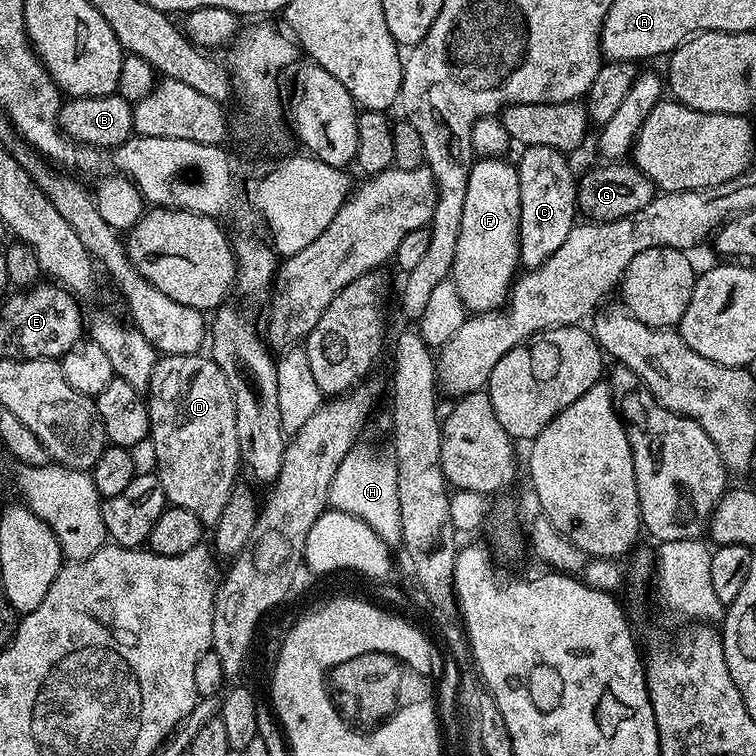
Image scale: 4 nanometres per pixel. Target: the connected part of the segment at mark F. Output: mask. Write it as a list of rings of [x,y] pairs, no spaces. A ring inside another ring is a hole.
[[[477,159],[466,182],[466,206],[462,206],[462,230],[458,230],[458,250],[454,250],[450,279],[465,309],[472,314],[503,308],[521,267],[520,187],[516,164],[506,161]]]

